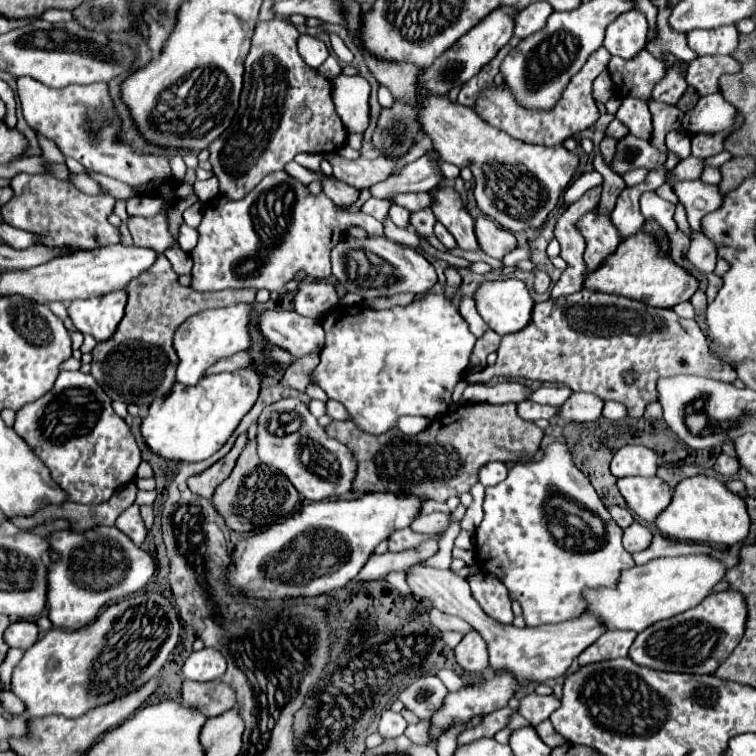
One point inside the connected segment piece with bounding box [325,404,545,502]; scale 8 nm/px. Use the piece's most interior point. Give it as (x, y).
(442, 461)

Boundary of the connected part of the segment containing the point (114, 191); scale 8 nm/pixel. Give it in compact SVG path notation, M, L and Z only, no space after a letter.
M91 172L89 176L91 176L91 178L95 178L101 186L105 186L105 188L107 188L107 192L109 192L109 196L113 196L113 198L131 198L131 196L133 196L131 188L129 188L129 186L125 186L123 182L117 182L117 180L109 178L109 176L95 174L95 172Z

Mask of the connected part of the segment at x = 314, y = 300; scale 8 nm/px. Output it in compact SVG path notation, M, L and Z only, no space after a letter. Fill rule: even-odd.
M327 280L301 282L293 296L295 312L311 316L311 318L323 318L337 306L339 306L339 296L333 284Z

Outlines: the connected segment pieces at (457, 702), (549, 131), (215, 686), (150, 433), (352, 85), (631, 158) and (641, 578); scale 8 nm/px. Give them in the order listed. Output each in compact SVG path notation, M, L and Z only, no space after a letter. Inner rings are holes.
M501 672L479 686L465 686L459 692L451 692L441 710L431 718L433 740L437 740L437 736L455 722L467 722L475 714L489 714L507 706L515 690L517 682L509 674Z
M605 48L595 50L589 60L585 62L585 66L581 68L579 74L573 76L573 80L569 82L567 90L563 92L561 100L557 102L557 106L549 112L541 112L541 110L525 110L521 108L513 96L509 94L507 86L489 86L481 98L477 100L477 114L489 122L491 126L507 132L513 138L519 138L523 142L531 142L531 144L543 144L543 146L555 146L555 144L563 144L565 138L575 136L577 132L583 132L585 128L589 128L591 124L597 122L599 118L599 108L595 104L593 98L593 80L607 70L607 62L609 62L611 54Z
M185 680L183 700L187 706L201 710L205 718L213 718L235 706L235 692L221 680L215 680L215 682Z
M251 368L211 374L191 388L175 384L173 392L151 402L147 416L141 422L141 436L149 450L165 460L201 462L213 456L227 442L239 420L257 400L259 386L261 376Z
M339 74L331 84L333 102L347 132L365 132L369 126L369 82L361 76Z
M625 136L619 140L617 144L617 154L613 158L613 170L617 174L625 174L631 168L647 168L653 170L657 166L661 166L665 162L665 156L661 152L657 152L647 140L635 138L635 136Z
M691 554L679 558L657 558L643 566L633 566L621 572L615 588L589 588L583 590L583 600L587 604L585 612L601 618L607 630L635 630L641 632L647 626L673 618L683 610L697 606L711 588L723 578L725 568L711 556Z

